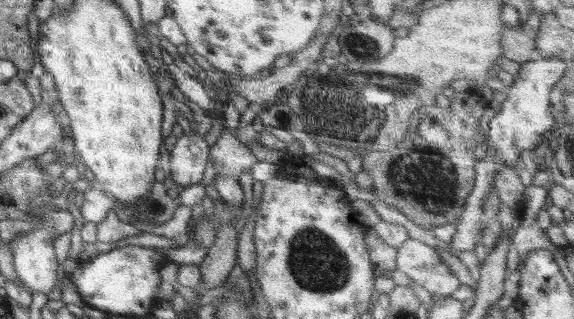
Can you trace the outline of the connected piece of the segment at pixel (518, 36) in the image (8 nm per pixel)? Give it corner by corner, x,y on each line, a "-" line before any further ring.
507,26
502,32
500,45
502,56
520,64
543,58
540,52
536,51
536,41
532,34
526,29
517,30

